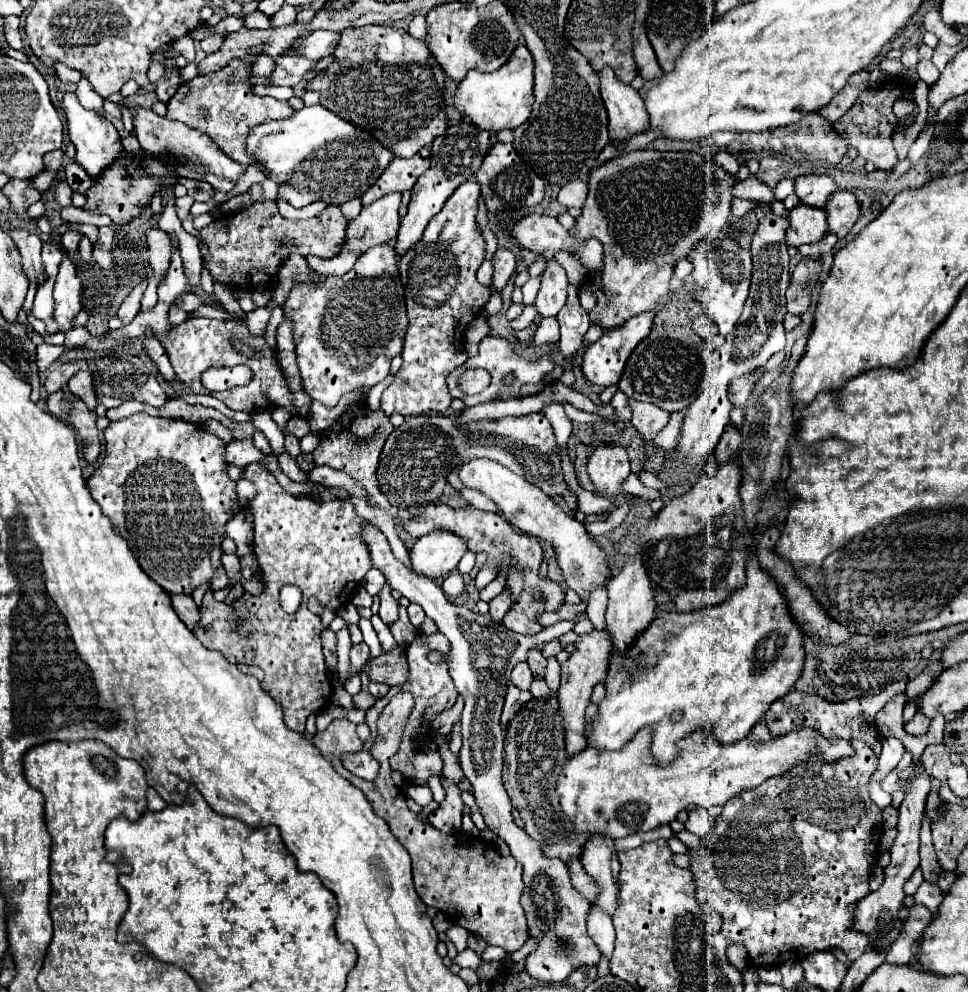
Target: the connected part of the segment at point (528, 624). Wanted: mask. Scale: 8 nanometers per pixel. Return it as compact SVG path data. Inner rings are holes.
M430 503L418 517L414 517L410 521L404 521L402 527L414 539L430 533L432 529L450 529L450 531L454 531L456 535L460 535L466 541L466 545L468 545L470 551L474 551L474 553L484 551L488 555L488 561L492 561L500 553L508 551L512 555L512 561L510 563L516 565L516 569L510 573L508 583L506 583L506 587L510 587L510 591L512 591L514 605L512 605L510 613L502 619L502 623L506 627L510 627L514 633L534 635L534 633L542 631L542 627L534 621L534 617L538 613L544 613L544 611L554 611L554 609L558 609L564 603L562 589L556 583L552 583L548 579L542 579L538 575L538 567L542 563L542 547L540 547L538 539L536 537L522 535L518 529L514 529L498 513L486 513L486 511L478 511L474 507L450 509L446 505L434 505L434 503Z

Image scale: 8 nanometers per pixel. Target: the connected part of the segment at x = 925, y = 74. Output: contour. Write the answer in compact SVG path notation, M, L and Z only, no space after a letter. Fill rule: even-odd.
M920 61L918 63L918 77L924 81L924 83L928 83L928 85L932 85L936 79L938 79L938 69L932 65L932 61Z

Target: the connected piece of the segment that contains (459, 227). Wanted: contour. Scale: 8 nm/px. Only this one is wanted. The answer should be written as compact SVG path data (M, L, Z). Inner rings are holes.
M474 179L462 183L444 203L442 211L432 217L422 239L410 251L406 251L398 261L400 277L406 289L408 331L406 331L404 349L402 349L404 363L400 371L394 375L394 383L390 383L386 391L382 393L380 407L386 415L392 415L392 413L422 415L426 411L444 413L452 403L452 395L446 387L446 377L450 375L450 371L454 371L468 359L468 355L464 353L464 337L462 337L464 329L490 299L490 289L476 281L476 271L480 263L484 261L484 253L486 253L486 245L476 223L478 197L480 197L480 185Z

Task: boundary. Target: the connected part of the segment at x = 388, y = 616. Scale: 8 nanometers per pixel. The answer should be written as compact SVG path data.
M386 583L382 593L380 593L380 613L378 615L386 625L390 625L390 623L394 623L398 619L398 601L390 597L390 591L392 589Z

